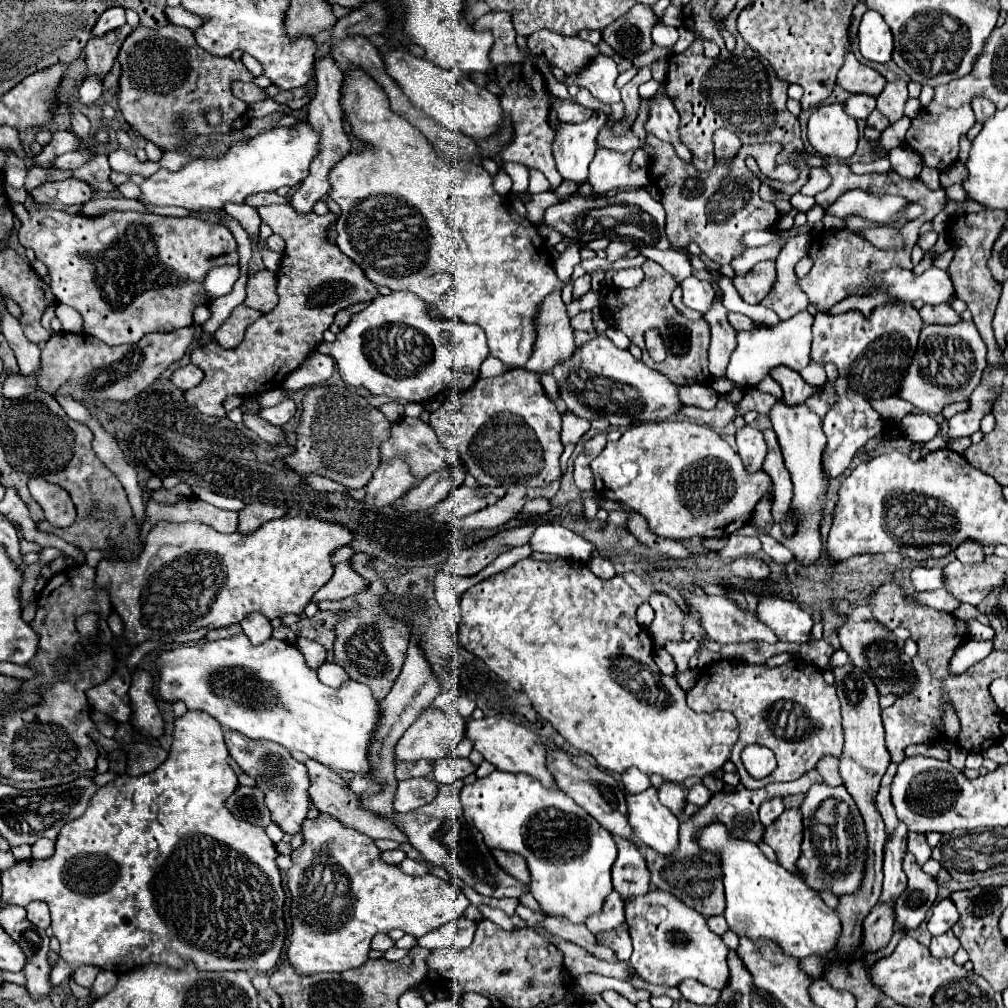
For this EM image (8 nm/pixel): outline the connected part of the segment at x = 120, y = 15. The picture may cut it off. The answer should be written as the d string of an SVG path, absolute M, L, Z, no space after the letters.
M116 6L116 8L106 10L106 12L98 18L92 34L106 34L106 32L110 32L110 30L114 30L114 28L120 28L122 24L126 24L126 10L124 10L122 6Z

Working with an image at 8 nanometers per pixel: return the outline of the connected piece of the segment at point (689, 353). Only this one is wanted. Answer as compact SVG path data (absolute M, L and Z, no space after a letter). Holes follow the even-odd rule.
M646 260L642 264L644 270L644 280L636 288L614 288L614 294L620 302L616 308L606 308L608 310L608 322L612 328L624 332L632 344L636 344L642 350L642 362L650 366L652 370L664 374L674 382L676 386L690 386L690 384L700 384L708 380L708 346L710 346L710 324L706 320L702 322L692 322L686 320L670 302L670 294L676 290L678 282L654 260ZM656 328L660 330L668 356L662 364L656 364L646 348L644 348L644 332Z

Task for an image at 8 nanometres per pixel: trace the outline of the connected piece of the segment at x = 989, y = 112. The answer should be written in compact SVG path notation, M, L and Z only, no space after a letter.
M975 98L971 106L976 116L976 122L980 122L980 124L984 124L996 112L996 106L990 100L986 100L986 98Z

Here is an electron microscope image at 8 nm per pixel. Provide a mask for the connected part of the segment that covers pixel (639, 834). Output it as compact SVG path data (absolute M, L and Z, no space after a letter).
M657 774L648 775L652 788L626 796L628 800L628 822L634 830L634 838L644 842L654 852L668 856L678 848L678 818L660 804L654 788L662 782Z

